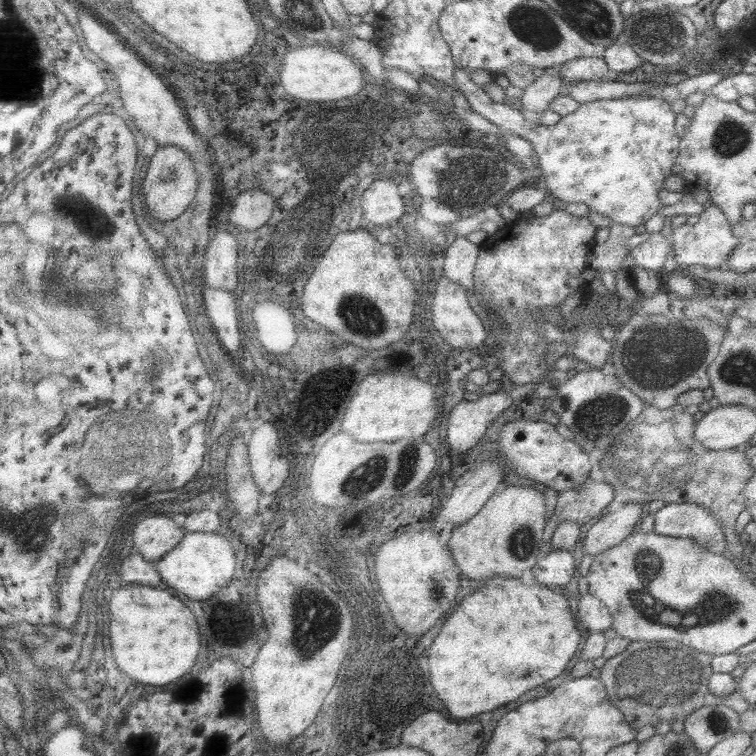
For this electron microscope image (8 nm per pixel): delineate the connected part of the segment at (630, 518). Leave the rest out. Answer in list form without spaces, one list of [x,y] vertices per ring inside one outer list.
[[[628,502],[617,510],[604,514],[585,531],[579,548],[583,555],[595,556],[619,544],[633,530],[633,526],[639,523],[644,506],[639,502]]]

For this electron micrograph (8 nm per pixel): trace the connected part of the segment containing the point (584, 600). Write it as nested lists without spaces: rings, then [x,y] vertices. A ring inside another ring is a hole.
[[[588,593],[581,594],[577,605],[577,614],[575,614],[577,622],[581,622],[581,626],[588,633],[601,632],[610,628],[611,617],[608,608],[601,604],[599,600],[593,598]]]

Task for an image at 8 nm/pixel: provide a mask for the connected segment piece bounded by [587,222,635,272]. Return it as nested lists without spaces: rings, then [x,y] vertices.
[[[610,222],[608,228],[607,240],[594,244],[590,252],[587,252],[587,264],[599,272],[615,272],[620,267],[620,262],[630,254],[626,240],[635,234],[633,227],[623,224]]]

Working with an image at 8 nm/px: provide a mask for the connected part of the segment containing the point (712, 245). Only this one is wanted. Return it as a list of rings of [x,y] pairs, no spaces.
[[[713,205],[703,208],[694,224],[683,223],[673,229],[670,241],[677,267],[688,268],[694,272],[723,268],[723,262],[728,259],[732,248],[738,243],[725,220],[725,215]]]

